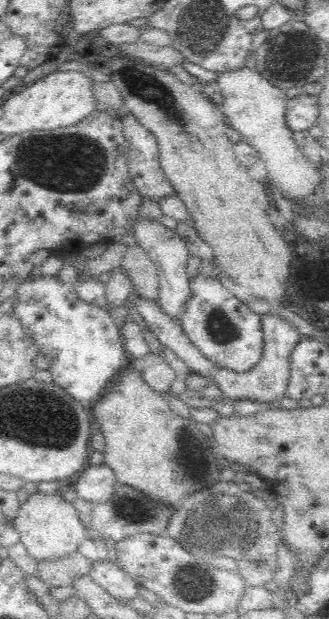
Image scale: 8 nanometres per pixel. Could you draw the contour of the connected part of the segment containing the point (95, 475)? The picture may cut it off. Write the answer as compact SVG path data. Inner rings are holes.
M107 464L88 466L76 479L78 498L103 503L111 498L118 486L113 470Z

